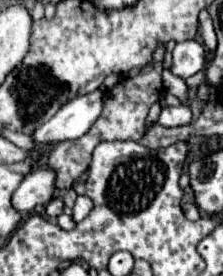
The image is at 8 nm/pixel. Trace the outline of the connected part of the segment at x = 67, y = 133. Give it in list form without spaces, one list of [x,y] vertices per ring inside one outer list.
[[[95,90],[93,94],[67,102],[51,120],[39,126],[31,138],[41,146],[59,144],[65,140],[77,140],[93,126],[101,110],[103,110],[103,92]]]

